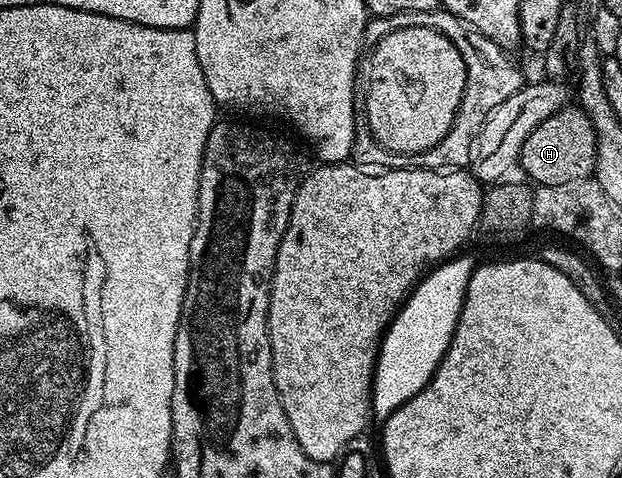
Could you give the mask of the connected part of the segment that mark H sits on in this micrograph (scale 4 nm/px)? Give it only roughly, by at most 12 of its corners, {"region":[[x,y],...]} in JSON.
{"region":[[568,103],[534,129],[518,168],[536,186],[595,172],[589,115]]}

